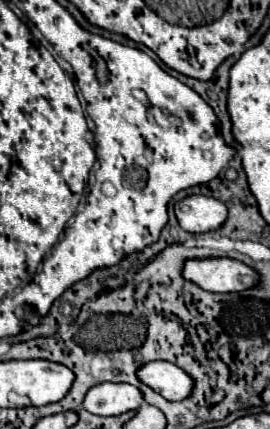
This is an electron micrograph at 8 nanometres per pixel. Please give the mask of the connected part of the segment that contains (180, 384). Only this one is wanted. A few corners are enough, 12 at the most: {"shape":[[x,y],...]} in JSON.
{"shape":[[161,360],[139,368],[139,380],[175,402],[189,398],[195,380]]}

